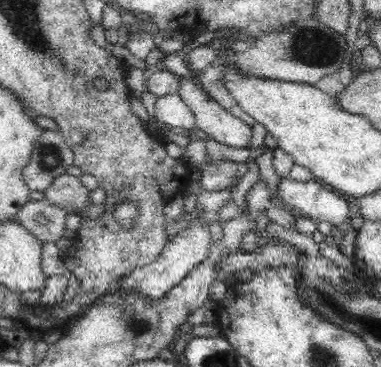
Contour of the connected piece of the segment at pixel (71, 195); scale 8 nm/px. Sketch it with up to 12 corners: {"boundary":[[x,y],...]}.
{"boundary":[[67,172],[44,193],[69,214],[89,205],[89,191]]}

